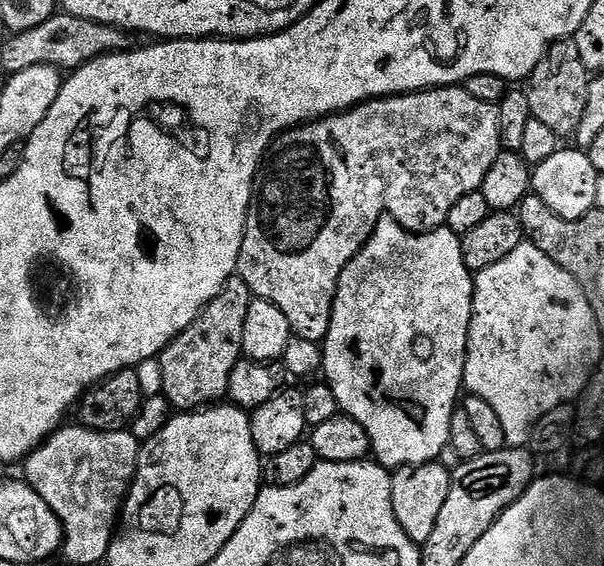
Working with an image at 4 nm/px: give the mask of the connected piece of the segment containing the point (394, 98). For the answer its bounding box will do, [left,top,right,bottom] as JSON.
[236,84,502,343]

